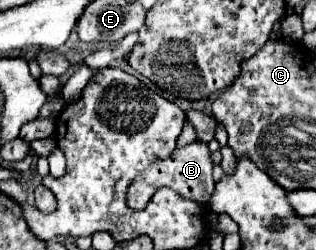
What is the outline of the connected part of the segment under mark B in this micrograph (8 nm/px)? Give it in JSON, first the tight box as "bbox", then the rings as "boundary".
{"bbox":[128,142,214,208],"boundary":[[[194,142],[190,146],[184,146],[180,150],[174,150],[170,154],[170,158],[162,160],[160,164],[154,164],[150,166],[142,176],[138,176],[134,180],[134,184],[130,186],[128,190],[128,204],[134,208],[144,208],[146,202],[150,200],[152,192],[160,186],[168,186],[172,190],[176,190],[180,196],[184,198],[190,198],[190,200],[196,200],[200,204],[204,204],[206,208],[210,206],[210,198],[212,198],[212,192],[214,192],[214,176],[212,176],[212,170],[214,170],[214,162],[210,158],[210,150],[206,144],[200,144],[200,142]]]}

